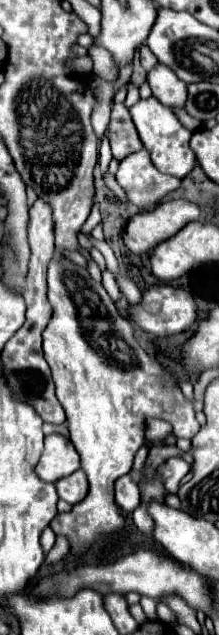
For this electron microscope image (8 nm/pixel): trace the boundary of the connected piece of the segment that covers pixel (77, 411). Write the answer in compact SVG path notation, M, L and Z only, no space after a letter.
M55 256L47 268L47 298L53 308L53 316L43 332L45 360L51 366L57 398L67 414L71 442L81 456L81 468L85 470L89 480L87 498L75 504L71 512L57 514L51 522L51 528L55 534L65 534L69 538L73 552L81 552L101 534L109 534L123 528L123 516L113 500L113 482L131 470L135 452L145 444L147 420L159 418L169 422L177 438L193 438L199 430L199 422L195 420L193 404L183 398L171 374L165 372L159 362L147 356L145 350L137 344L137 340L133 338L133 326L115 308L103 284L89 276L87 268L81 268L67 258Z

